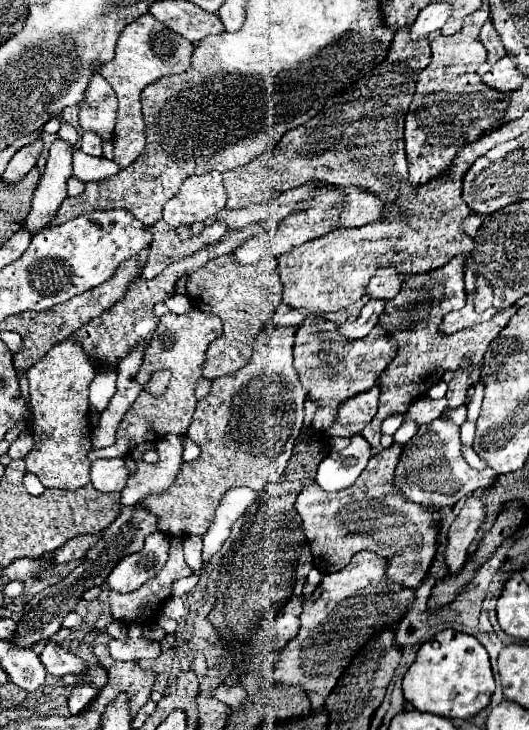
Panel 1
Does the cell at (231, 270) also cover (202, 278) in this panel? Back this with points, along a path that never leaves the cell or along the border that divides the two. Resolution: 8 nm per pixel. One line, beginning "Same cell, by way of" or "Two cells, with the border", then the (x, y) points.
Same cell, by way of (216, 281)

